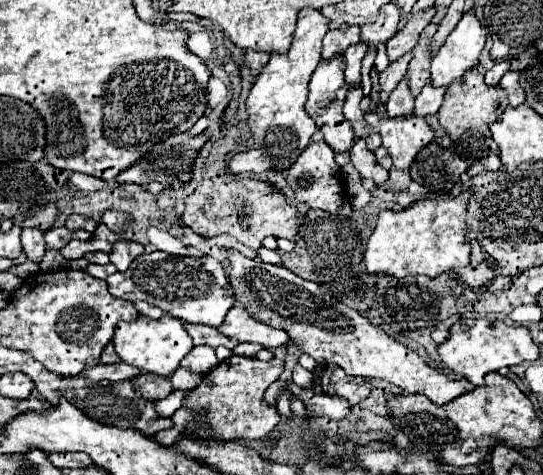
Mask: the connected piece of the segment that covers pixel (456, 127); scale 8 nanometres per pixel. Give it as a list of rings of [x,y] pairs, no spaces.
[[[471,69],[471,71],[467,71],[467,75],[463,75],[463,79],[459,83],[451,83],[447,87],[445,101],[443,101],[437,117],[439,117],[439,123],[447,129],[455,151],[461,157],[469,159],[469,163],[475,163],[477,159],[497,151],[497,143],[491,139],[489,123],[499,119],[499,115],[505,111],[507,105],[509,105],[507,93],[499,85],[497,87],[485,85],[483,73],[479,69]]]

